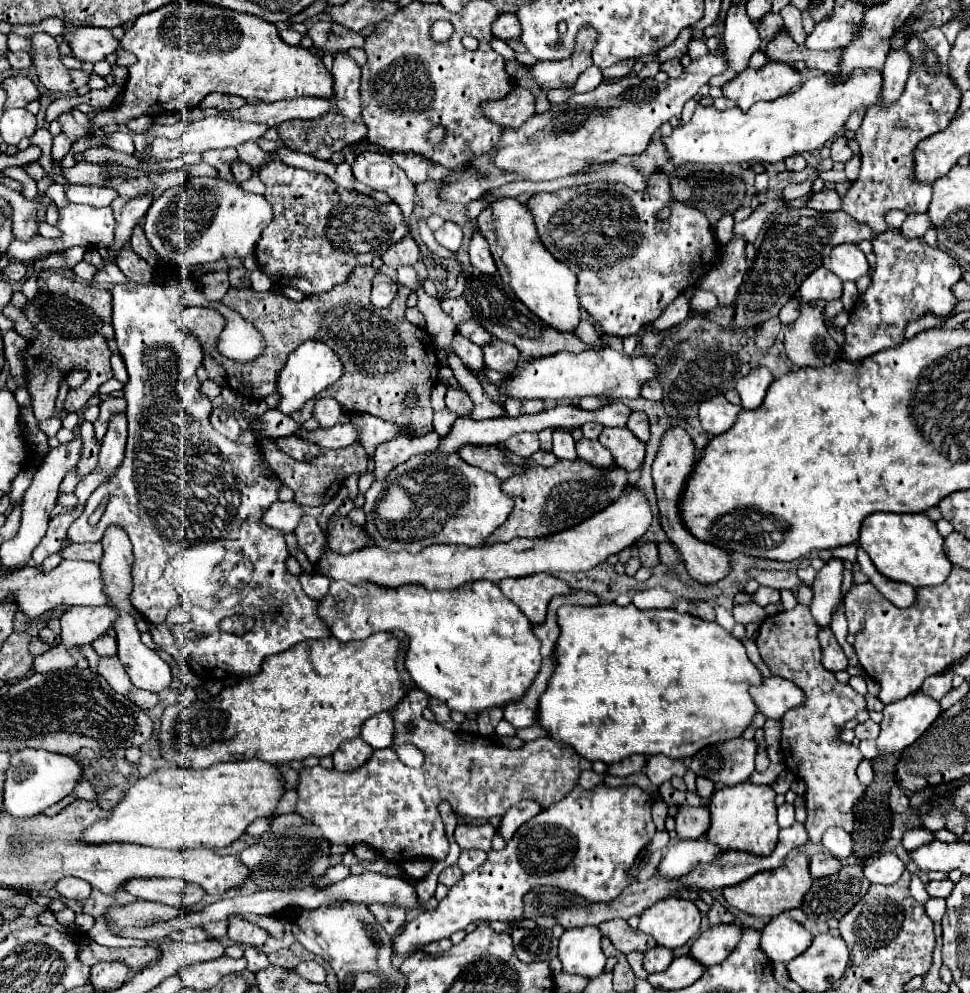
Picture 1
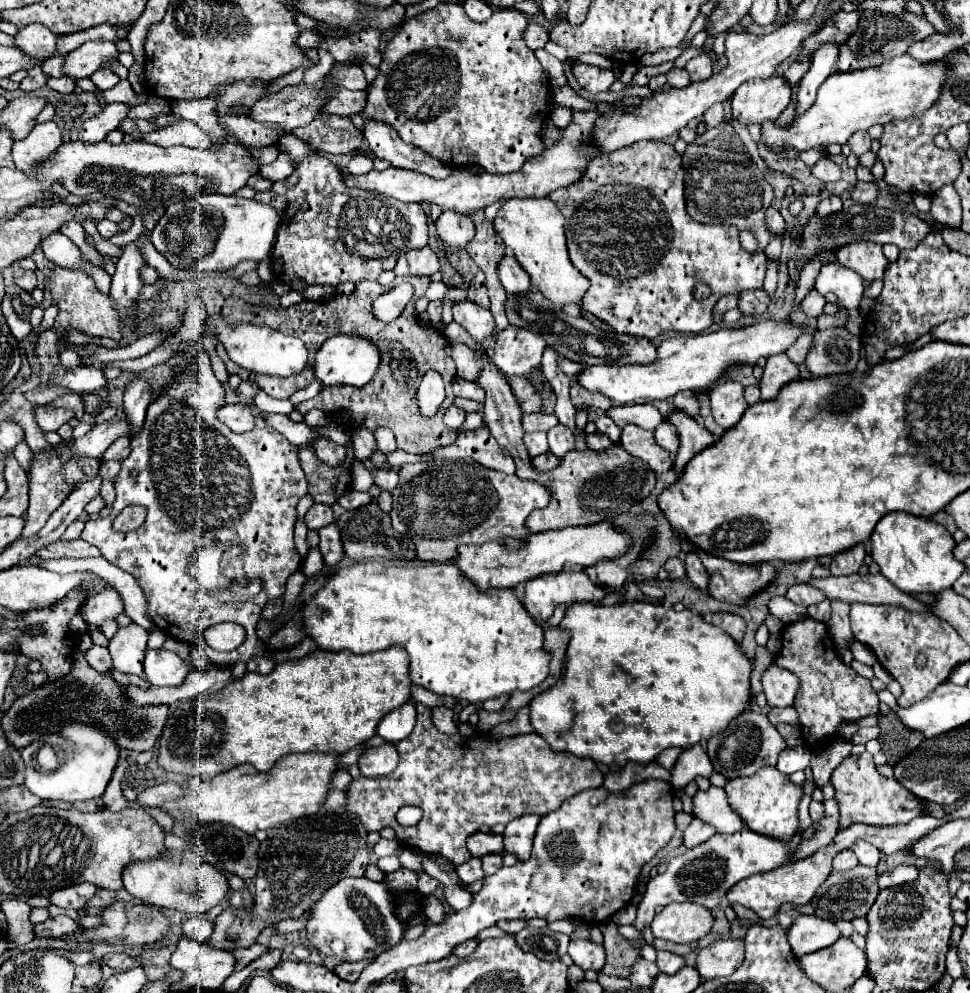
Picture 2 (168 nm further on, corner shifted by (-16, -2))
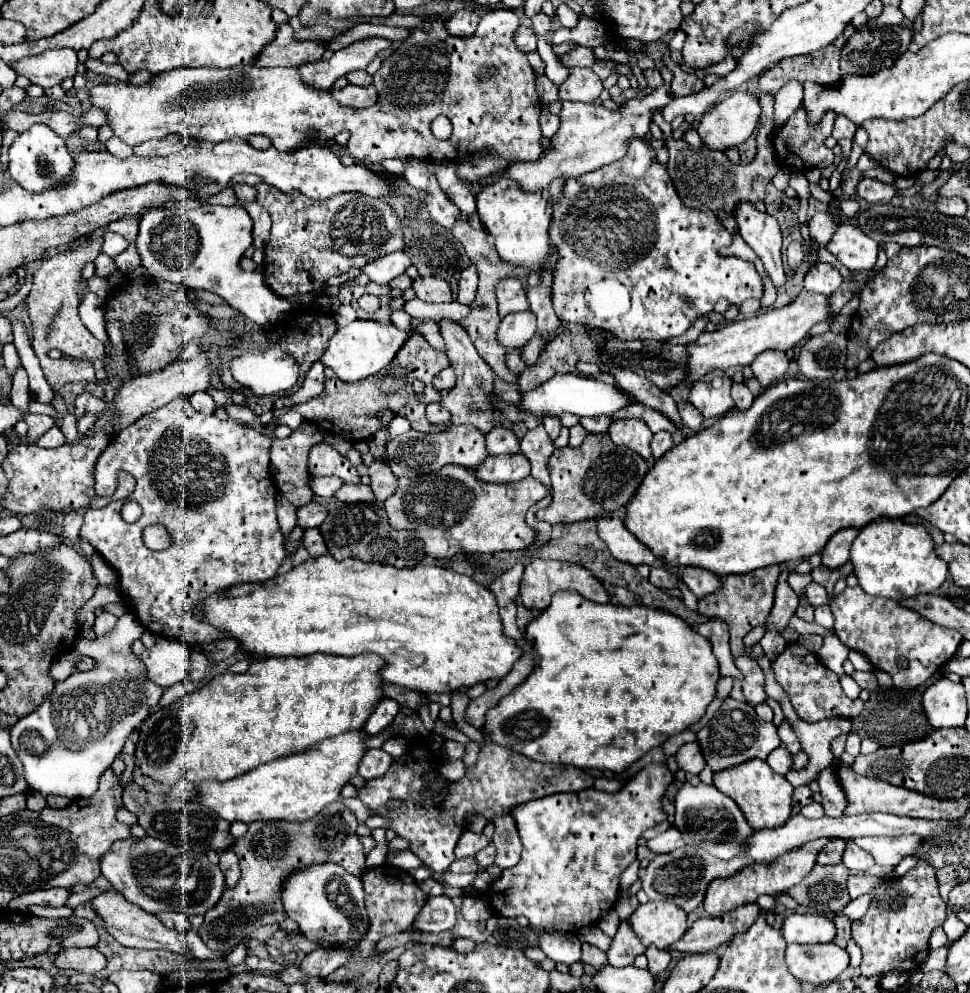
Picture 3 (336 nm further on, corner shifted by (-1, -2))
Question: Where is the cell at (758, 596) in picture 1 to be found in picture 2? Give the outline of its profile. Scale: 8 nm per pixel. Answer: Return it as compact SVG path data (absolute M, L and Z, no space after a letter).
M800 583L800 585L792 585L786 593L786 597L798 605L814 605L814 603L820 603L824 601L824 593L820 593L820 589L812 589L812 585L806 585L806 583Z

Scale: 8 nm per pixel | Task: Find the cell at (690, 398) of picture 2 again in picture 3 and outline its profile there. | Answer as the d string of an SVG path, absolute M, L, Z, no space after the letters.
M687 403L687 407L679 407L679 415L681 415L683 423L687 425L687 429L691 429L691 431L699 431L701 429L703 417L691 403Z

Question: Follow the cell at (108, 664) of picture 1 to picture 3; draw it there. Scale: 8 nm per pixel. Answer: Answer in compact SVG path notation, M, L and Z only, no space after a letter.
M103 611L101 615L97 615L95 625L93 625L93 631L95 631L97 637L103 637L103 635L107 635L109 631L113 631L115 625L117 625L117 617L115 617L115 615L109 615L109 613Z

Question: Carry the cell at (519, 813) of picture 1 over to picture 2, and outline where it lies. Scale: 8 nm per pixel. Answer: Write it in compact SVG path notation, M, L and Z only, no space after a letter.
M524 815L508 823L504 829L504 851L514 853L518 861L528 861L538 821L540 821L538 815Z

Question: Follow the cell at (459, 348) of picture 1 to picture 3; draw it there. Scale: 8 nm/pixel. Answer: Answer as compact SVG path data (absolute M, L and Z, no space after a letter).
M587 435L583 445L577 449L555 449L547 467L551 473L553 501L549 507L539 509L535 515L537 519L551 525L585 521L617 511L633 499L633 493L639 489L643 477L647 475L647 463L631 449L613 445L609 435Z

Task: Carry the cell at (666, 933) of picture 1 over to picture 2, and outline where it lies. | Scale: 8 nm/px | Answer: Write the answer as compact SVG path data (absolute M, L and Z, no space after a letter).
M672 903L654 915L650 929L656 939L690 943L710 933L712 923L714 917L706 907L696 903Z

